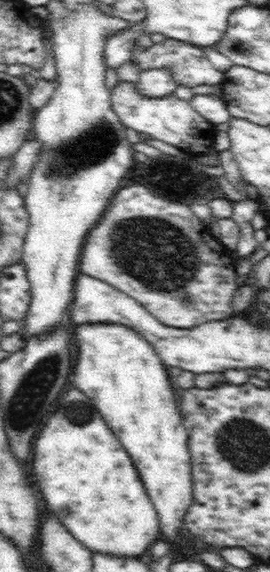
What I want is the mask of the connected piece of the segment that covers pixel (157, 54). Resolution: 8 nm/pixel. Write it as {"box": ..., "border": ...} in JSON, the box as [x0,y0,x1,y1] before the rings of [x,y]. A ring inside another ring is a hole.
{"box":[131,37,223,86],"border":[[[167,37],[160,46],[152,46],[148,50],[134,44],[131,60],[138,63],[142,70],[168,67],[176,84],[216,86],[223,79],[223,72],[212,65],[204,48]]]}

